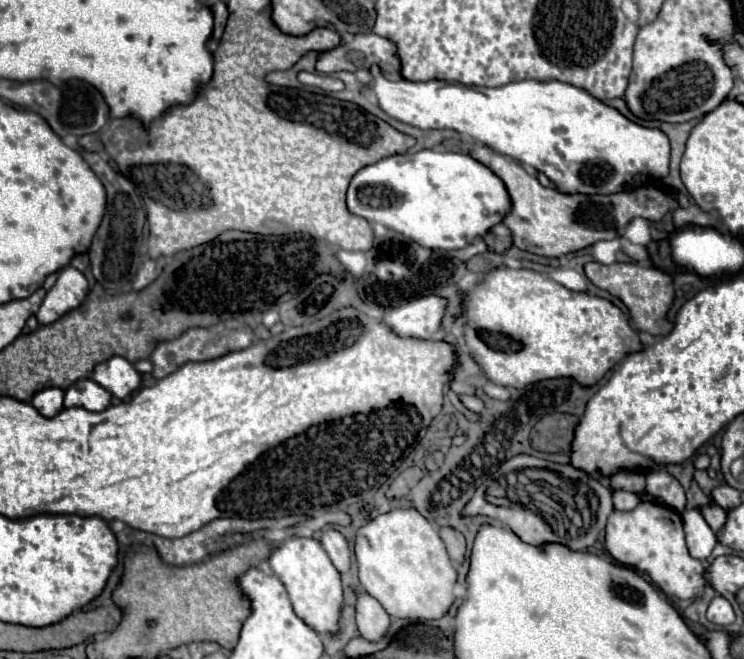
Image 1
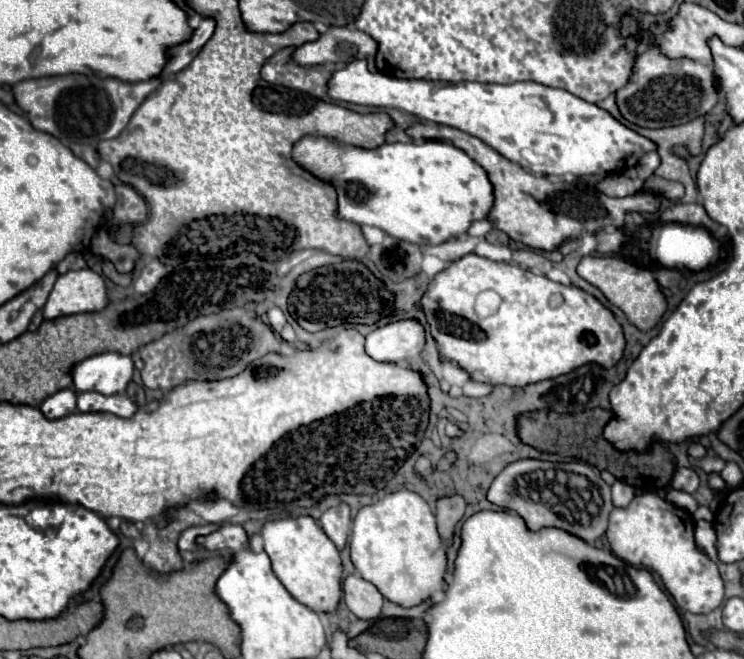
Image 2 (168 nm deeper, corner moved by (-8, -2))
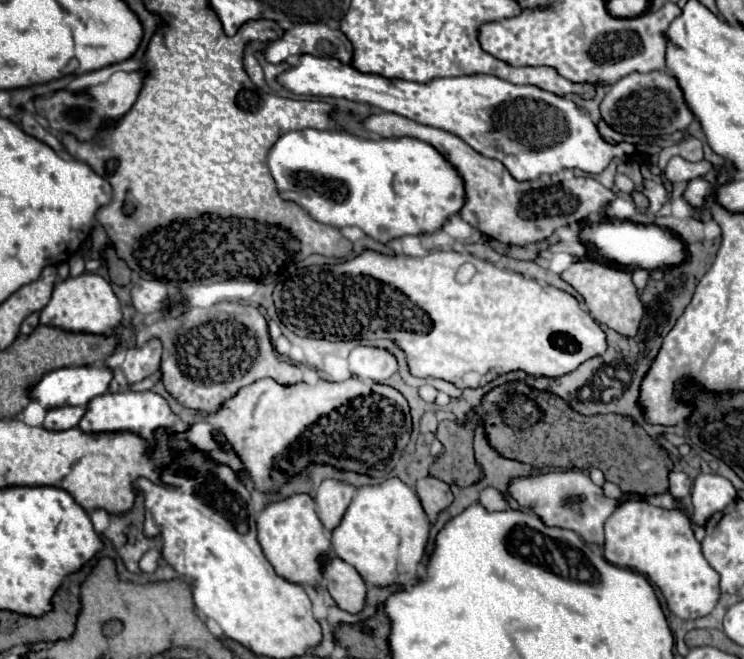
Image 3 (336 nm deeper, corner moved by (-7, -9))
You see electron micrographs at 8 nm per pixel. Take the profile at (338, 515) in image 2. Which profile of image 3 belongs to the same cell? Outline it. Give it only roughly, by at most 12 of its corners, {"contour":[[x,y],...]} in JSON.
{"contour":[[333,478],[315,494],[319,520],[327,530],[339,524],[355,486]]}

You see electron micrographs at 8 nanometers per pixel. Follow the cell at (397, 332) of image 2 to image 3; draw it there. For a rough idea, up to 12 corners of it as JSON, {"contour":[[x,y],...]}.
{"contour":[[357,346],[349,372],[359,380],[383,382],[397,372],[387,350]]}

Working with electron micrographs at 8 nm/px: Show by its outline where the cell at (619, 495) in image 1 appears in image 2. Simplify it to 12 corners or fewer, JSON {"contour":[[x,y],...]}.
{"contour":[[616,481],[612,485],[614,507],[628,507],[634,489]]}

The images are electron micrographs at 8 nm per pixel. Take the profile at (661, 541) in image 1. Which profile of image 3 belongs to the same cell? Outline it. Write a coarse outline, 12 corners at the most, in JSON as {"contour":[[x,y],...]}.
{"contour":[[621,504],[605,558],[645,574],[683,620],[707,616],[719,574],[681,510]]}

